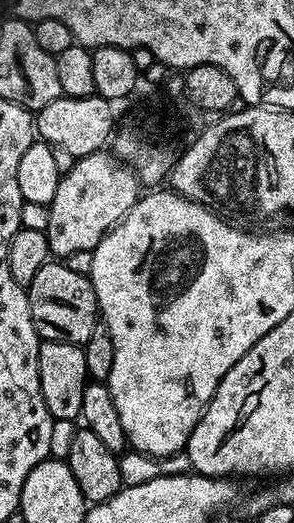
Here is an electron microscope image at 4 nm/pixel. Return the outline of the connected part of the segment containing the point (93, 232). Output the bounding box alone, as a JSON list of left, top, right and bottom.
[47,153,141,260]

